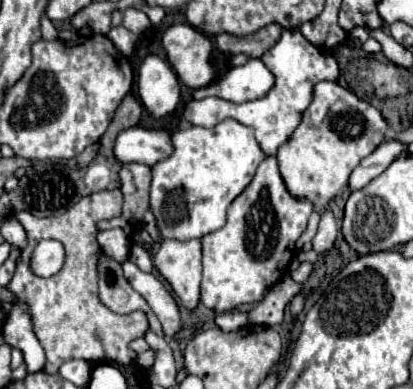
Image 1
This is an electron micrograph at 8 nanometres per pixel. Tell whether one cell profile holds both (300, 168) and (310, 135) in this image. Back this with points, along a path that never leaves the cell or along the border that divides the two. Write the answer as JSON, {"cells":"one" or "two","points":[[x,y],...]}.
{"cells":"one","points":[[303,152]]}

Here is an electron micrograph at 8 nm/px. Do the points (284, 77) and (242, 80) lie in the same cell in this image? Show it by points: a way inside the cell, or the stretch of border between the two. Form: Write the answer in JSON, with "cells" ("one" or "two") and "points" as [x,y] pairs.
{"cells":"two","points":[[191,98],[201,99],[216,96],[236,103],[262,98],[274,86],[274,76],[260,58]]}

